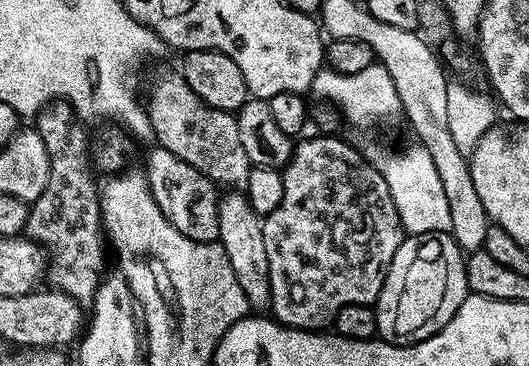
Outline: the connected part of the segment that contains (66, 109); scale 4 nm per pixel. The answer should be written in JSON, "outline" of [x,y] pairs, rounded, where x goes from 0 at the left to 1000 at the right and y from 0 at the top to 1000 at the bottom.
{"outline":[[[108,276],[104,281],[91,284],[89,292],[81,292],[76,301],[76,311],[66,317],[64,355],[76,366],[79,385],[87,385],[87,418],[95,429],[95,495],[87,495],[87,516],[79,516],[79,538],[72,538],[59,555],[53,568],[53,626],[49,634],[51,650],[59,653],[62,664],[76,667],[83,678],[89,697],[87,719],[87,762],[104,792],[140,811],[149,822],[153,833],[172,831],[174,820],[181,814],[181,795],[189,787],[189,768],[200,740],[200,719],[197,730],[197,675],[200,686],[200,642],[193,628],[193,612],[189,607],[189,536],[185,530],[183,492],[174,492],[174,445],[166,437],[166,369],[151,347],[134,287],[127,276]]]}

